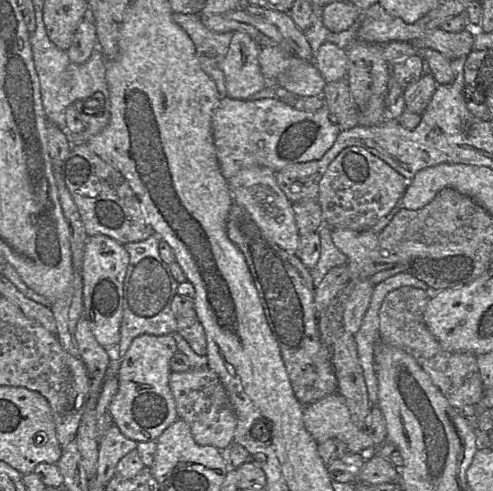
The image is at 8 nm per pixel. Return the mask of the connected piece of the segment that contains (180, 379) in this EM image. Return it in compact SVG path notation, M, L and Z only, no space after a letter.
M206 366L171 372L169 386L176 403L177 418L187 422L197 444L223 450L233 441L237 417L224 385L213 370Z

